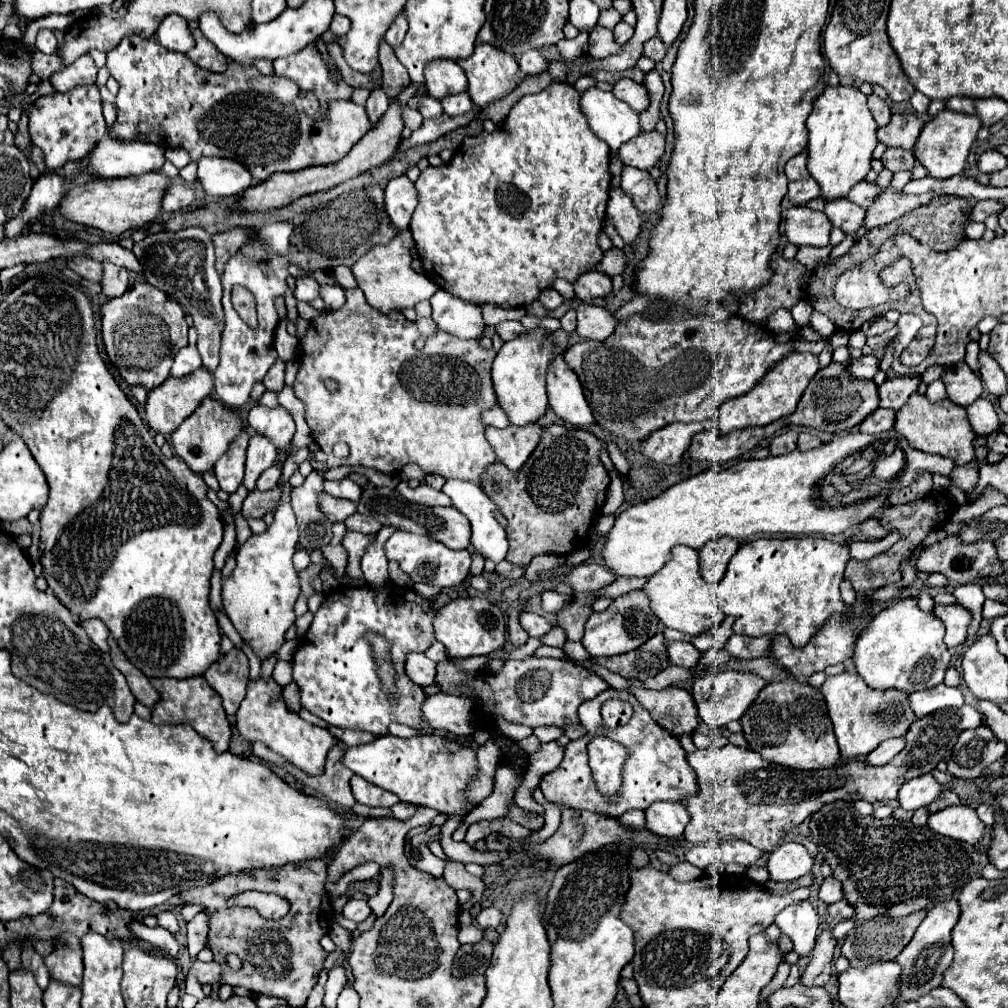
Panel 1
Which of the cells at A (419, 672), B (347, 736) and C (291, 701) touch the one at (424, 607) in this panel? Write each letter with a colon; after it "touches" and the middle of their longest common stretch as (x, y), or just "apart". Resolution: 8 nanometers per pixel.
A: touches (405, 670)
B: touches (354, 729)
C: touches (299, 692)

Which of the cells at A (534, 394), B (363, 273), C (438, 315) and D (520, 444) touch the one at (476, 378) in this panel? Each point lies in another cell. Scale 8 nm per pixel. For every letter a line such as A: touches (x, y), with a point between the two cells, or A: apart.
A: touches (491, 378)
B: touches (372, 305)
C: touches (457, 335)
D: touches (490, 444)

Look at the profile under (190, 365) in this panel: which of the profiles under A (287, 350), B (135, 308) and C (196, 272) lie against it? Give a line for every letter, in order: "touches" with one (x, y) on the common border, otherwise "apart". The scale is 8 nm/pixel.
A: apart
B: touches (172, 360)
C: touches (199, 355)

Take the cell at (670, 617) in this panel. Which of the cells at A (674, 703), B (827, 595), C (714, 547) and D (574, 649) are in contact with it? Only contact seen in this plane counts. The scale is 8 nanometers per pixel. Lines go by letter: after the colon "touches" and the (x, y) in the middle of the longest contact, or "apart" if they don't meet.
A: apart
B: touches (723, 611)
C: touches (699, 570)
D: apart

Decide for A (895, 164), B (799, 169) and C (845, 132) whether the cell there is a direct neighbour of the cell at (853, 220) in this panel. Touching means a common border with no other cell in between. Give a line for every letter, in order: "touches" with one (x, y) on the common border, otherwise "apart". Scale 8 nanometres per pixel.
A: apart
B: apart
C: touches (836, 199)

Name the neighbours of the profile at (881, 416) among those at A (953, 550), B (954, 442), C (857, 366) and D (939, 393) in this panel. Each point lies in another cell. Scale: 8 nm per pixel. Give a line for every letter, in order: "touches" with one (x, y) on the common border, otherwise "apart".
A: apart
B: touches (895, 421)
C: apart
D: apart

